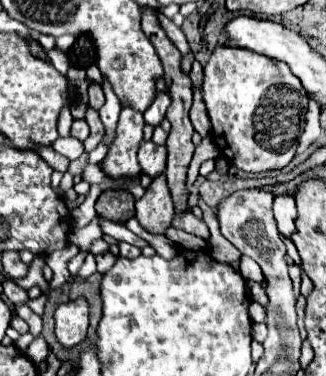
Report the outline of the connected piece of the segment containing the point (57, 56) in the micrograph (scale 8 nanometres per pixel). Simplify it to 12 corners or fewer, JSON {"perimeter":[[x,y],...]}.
{"perimeter":[[53,48],[47,54],[54,67],[67,77],[67,53]]}

